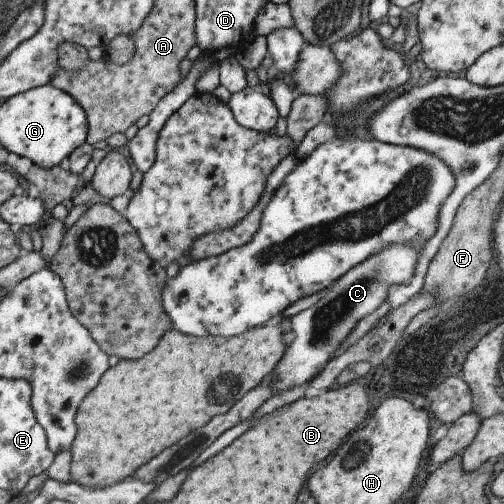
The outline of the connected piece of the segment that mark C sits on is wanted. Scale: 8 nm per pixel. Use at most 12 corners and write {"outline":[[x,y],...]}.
{"outline":[[426,241],[390,246],[290,318],[267,374],[299,386],[329,360],[387,286],[408,284]]}

